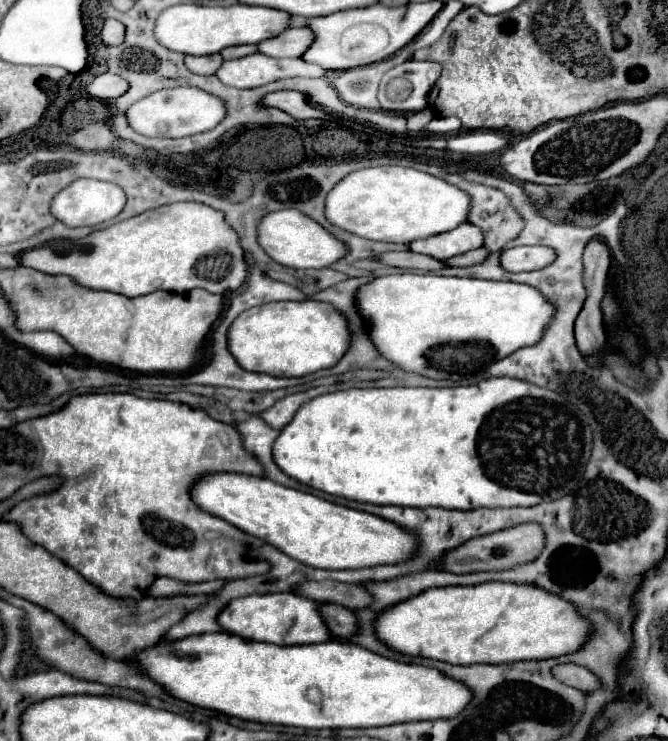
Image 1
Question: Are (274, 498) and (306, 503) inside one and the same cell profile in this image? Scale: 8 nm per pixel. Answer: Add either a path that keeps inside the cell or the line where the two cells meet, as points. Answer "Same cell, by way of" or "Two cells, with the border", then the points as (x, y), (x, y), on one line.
Same cell, by way of (293, 508), (304, 502)

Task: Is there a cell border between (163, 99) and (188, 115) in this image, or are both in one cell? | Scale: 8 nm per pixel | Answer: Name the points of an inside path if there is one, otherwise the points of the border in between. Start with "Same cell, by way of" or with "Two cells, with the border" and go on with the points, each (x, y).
Same cell, by way of (164, 110)

